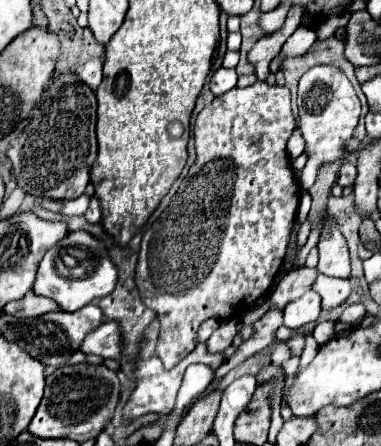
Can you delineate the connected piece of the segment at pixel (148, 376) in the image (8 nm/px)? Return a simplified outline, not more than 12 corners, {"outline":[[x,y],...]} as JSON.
{"outline":[[159,320],[143,332],[123,422],[173,410],[189,364],[223,364],[201,342],[173,370],[155,356]]}

